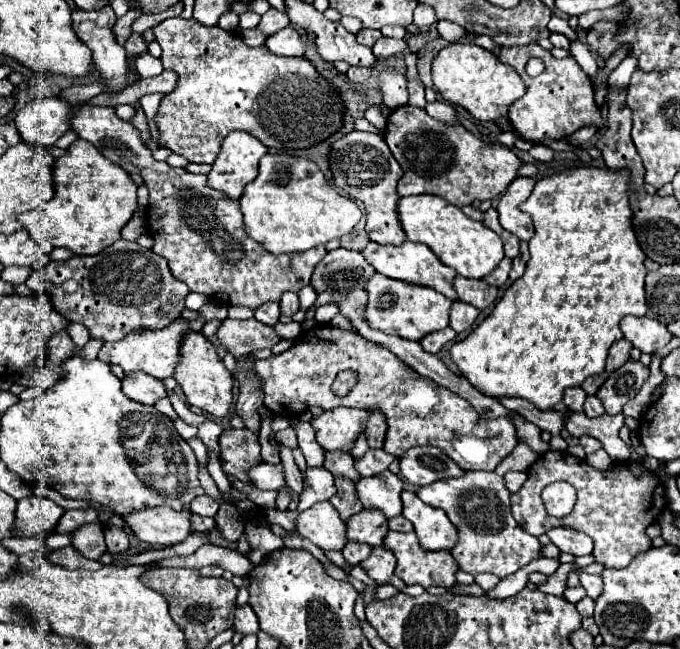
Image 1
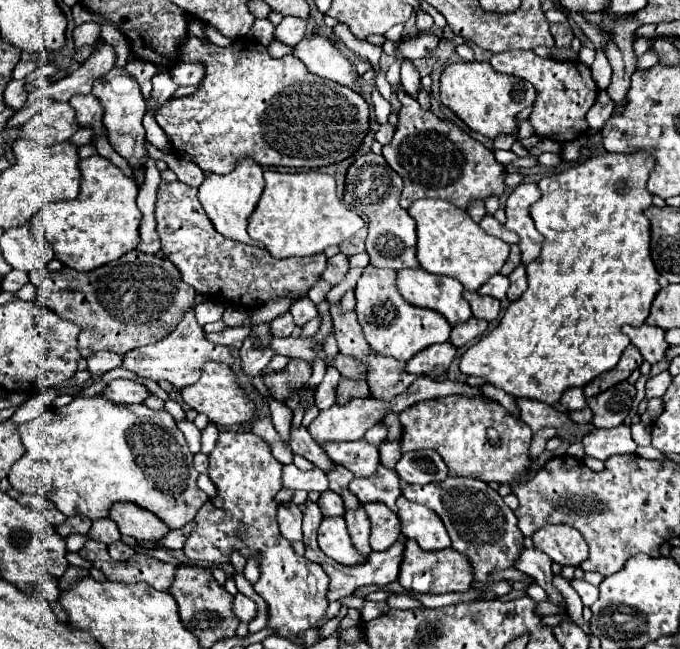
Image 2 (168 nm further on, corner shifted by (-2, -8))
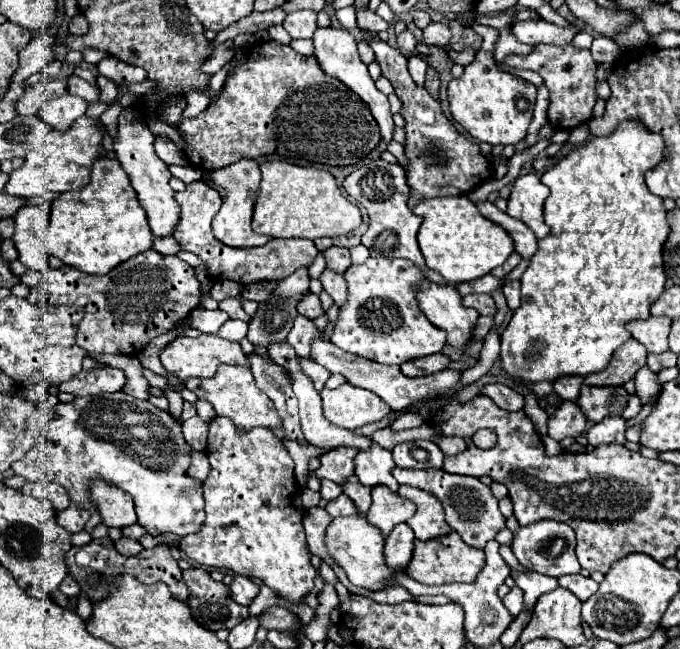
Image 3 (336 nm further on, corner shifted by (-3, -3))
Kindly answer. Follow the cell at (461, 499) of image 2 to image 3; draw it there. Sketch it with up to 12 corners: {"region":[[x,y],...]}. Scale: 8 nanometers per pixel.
{"region":[[394,468],[398,484],[434,494],[474,548],[506,528],[490,486],[444,470]]}

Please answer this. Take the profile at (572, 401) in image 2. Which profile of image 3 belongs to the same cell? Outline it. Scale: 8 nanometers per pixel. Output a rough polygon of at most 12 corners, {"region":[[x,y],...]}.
{"region":[[564,376],[554,382],[562,400],[580,396],[582,376]]}

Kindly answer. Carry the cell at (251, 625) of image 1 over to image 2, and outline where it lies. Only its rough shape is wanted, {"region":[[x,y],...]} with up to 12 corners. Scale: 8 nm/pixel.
{"region":[[243,593],[235,595],[233,613],[249,623],[257,615],[257,605]]}

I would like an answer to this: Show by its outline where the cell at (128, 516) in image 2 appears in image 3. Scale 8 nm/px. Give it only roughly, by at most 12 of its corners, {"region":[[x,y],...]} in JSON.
{"region":[[92,484],[106,526],[138,522],[132,498],[116,486]]}

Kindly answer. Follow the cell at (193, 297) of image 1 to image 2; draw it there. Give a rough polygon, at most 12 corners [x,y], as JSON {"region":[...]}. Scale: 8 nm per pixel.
{"region":[[215,301],[195,307],[199,325],[219,321],[225,307]]}

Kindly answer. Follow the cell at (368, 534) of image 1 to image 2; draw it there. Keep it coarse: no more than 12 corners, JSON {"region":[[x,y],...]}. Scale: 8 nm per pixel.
{"region":[[367,503],[371,549],[389,549],[401,521],[383,503]]}

